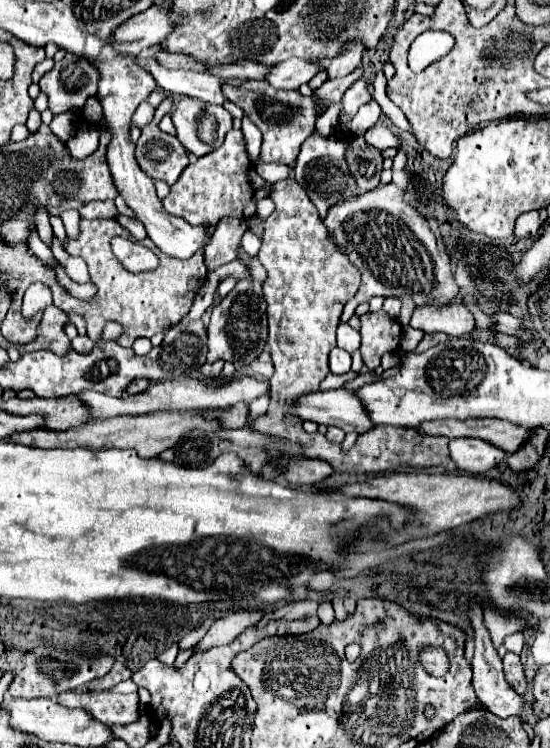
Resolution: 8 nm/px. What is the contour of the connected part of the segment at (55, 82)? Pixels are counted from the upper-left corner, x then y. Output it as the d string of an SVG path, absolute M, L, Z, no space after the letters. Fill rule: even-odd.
M60 61L40 79L42 91L48 95L48 109L58 115L62 111L74 111L76 115L84 107L86 99L96 95L98 73L88 63L74 63L70 75L60 73Z

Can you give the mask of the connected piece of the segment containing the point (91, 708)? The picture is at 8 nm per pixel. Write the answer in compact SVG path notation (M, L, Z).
M68 691L58 697L64 707L82 707L92 713L94 719L108 725L130 725L140 717L138 693L120 695L108 691Z

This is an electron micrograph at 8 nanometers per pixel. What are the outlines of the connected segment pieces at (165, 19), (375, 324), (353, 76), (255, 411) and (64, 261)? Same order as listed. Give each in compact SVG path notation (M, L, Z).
M154 5L146 9L144 13L130 17L128 23L118 27L114 31L114 43L116 49L122 53L132 53L138 55L146 47L160 45L166 35L170 35L170 7L166 5Z
M386 311L372 313L360 317L362 321L362 343L360 353L364 357L364 363L374 371L380 365L380 357L386 351L396 351L400 345L400 331L402 325L398 319L392 319Z
M358 67L356 71L352 71L352 73L346 75L344 79L330 79L330 81L326 81L324 85L320 85L320 87L314 91L314 95L318 95L318 99L322 99L322 103L326 103L326 107L330 107L330 105L334 105L334 103L338 103L338 101L342 99L344 91L346 91L354 81L358 81L360 75L362 75L362 67Z
M264 395L264 397L260 397L260 399L256 399L250 404L249 418L248 422L252 422L257 419L259 416L264 415L268 410L268 395Z
M54 236L50 249L54 257L59 261L59 263L64 267L67 275L77 283L83 284L90 282L90 276L88 274L88 269L85 261L80 257L73 257L69 255L61 246L57 237Z

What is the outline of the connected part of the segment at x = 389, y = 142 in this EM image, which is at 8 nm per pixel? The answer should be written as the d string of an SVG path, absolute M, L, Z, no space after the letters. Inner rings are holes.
M376 125L372 129L368 129L368 133L364 135L366 137L366 143L370 143L372 147L376 149L386 149L386 147L400 147L400 139L386 127L382 125Z

